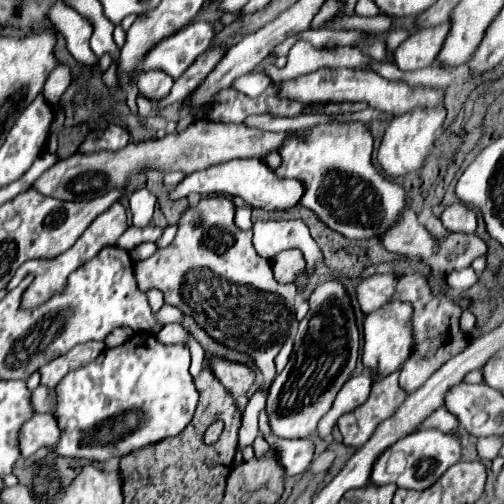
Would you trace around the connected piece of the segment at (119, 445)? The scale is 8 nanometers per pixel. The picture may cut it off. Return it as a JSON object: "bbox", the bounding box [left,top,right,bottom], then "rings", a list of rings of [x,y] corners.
{"bbox":[54,332,200,462],"rings":[[[138,332],[122,346],[106,348],[94,362],[66,374],[56,388],[58,408],[54,416],[62,428],[56,454],[106,462],[106,442],[112,446],[112,458],[122,458],[132,450],[144,448],[146,444],[156,444],[164,438],[178,436],[178,424],[180,432],[190,424],[200,398],[188,368],[190,352],[186,346],[168,346],[154,334]]]}

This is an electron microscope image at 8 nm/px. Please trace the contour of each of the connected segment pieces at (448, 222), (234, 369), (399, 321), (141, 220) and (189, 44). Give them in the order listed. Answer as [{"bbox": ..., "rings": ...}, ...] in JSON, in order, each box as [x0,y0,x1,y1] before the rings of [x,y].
[{"bbox":[442,202,476,232],"rings":[[[462,202],[446,206],[442,212],[442,224],[450,232],[476,232],[476,214]]]},{"bbox":[212,358,256,408],"rings":[[[222,358],[212,360],[212,370],[218,376],[218,380],[224,384],[224,388],[234,396],[234,402],[238,408],[246,408],[248,404],[248,390],[256,380],[256,374],[244,366],[244,364],[234,364]]]},{"bbox":[362,300,414,376],"rings":[[[392,300],[384,308],[378,308],[376,312],[364,314],[362,326],[364,326],[364,352],[362,352],[364,366],[378,370],[382,376],[388,376],[394,370],[398,370],[400,364],[412,352],[412,332],[414,332],[414,328],[412,328],[412,304]]]},{"bbox":[130,188,156,228],"rings":[[[140,188],[130,196],[130,212],[132,212],[132,226],[144,228],[152,222],[156,206],[156,196],[148,188]]]},{"bbox":[138,22,216,78],"rings":[[[192,22],[150,50],[138,66],[138,72],[158,68],[168,72],[172,78],[178,78],[200,54],[206,52],[206,48],[210,48],[214,36],[216,30],[210,22]]]}]

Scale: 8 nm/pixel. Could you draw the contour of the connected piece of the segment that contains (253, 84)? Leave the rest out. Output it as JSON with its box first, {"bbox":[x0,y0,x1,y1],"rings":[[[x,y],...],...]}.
{"bbox":[232,72,272,98],"rings":[[[254,72],[254,74],[246,74],[246,76],[238,78],[236,84],[232,84],[232,86],[234,86],[236,90],[244,92],[244,94],[250,96],[250,98],[256,98],[256,96],[262,94],[270,84],[272,84],[272,80],[270,80],[268,74]]]}

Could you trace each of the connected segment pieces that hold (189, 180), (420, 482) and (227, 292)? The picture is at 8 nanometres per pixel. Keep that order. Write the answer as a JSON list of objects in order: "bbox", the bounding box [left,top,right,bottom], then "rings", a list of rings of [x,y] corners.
[{"bbox":[172,158,304,210],"rings":[[[248,158],[248,160],[230,160],[224,164],[216,164],[206,170],[188,174],[176,188],[172,188],[172,198],[178,200],[178,198],[186,198],[190,194],[204,194],[204,192],[224,192],[224,194],[240,196],[246,204],[264,208],[264,210],[286,210],[300,202],[304,188],[298,180],[278,178],[262,160]]]},{"bbox":[370,428,460,490],"rings":[[[436,428],[432,430],[418,430],[414,434],[408,434],[394,442],[390,448],[386,448],[380,458],[376,458],[370,474],[370,482],[376,486],[384,484],[396,484],[398,488],[410,488],[410,490],[426,490],[430,488],[452,464],[460,460],[460,434],[444,434]]]},{"bbox":[136,198,296,388],"rings":[[[202,198],[196,206],[188,208],[180,222],[178,234],[170,246],[156,250],[150,258],[136,264],[136,282],[142,292],[148,288],[158,288],[164,292],[164,302],[180,308],[186,316],[192,316],[210,338],[232,348],[236,352],[248,354],[260,372],[264,374],[266,388],[274,380],[274,358],[288,338],[290,324],[296,320],[294,296],[296,286],[292,282],[280,284],[274,280],[272,262],[260,258],[252,248],[252,230],[240,230],[234,224],[234,204],[226,198]]]}]

